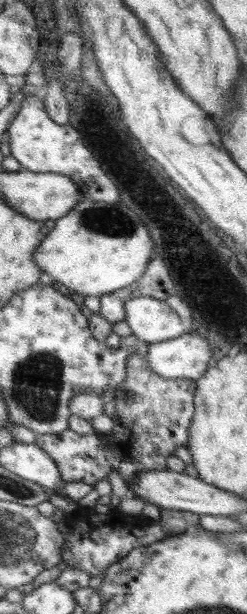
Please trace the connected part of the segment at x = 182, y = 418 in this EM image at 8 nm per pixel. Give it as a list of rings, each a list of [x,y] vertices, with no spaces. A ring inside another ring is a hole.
[[[130,335],[122,338],[118,348],[132,348],[134,352],[126,359],[126,378],[109,398],[114,399],[116,411],[113,434],[94,432],[78,435],[67,429],[59,434],[37,434],[36,446],[41,446],[56,463],[60,478],[64,482],[85,482],[94,485],[107,478],[111,470],[118,470],[126,484],[131,483],[138,473],[166,470],[167,458],[174,455],[176,446],[185,446],[190,440],[190,426],[194,414],[194,391],[196,380],[164,378],[148,368],[146,354],[149,343]],[[127,392],[132,392],[133,402],[126,401]]]

